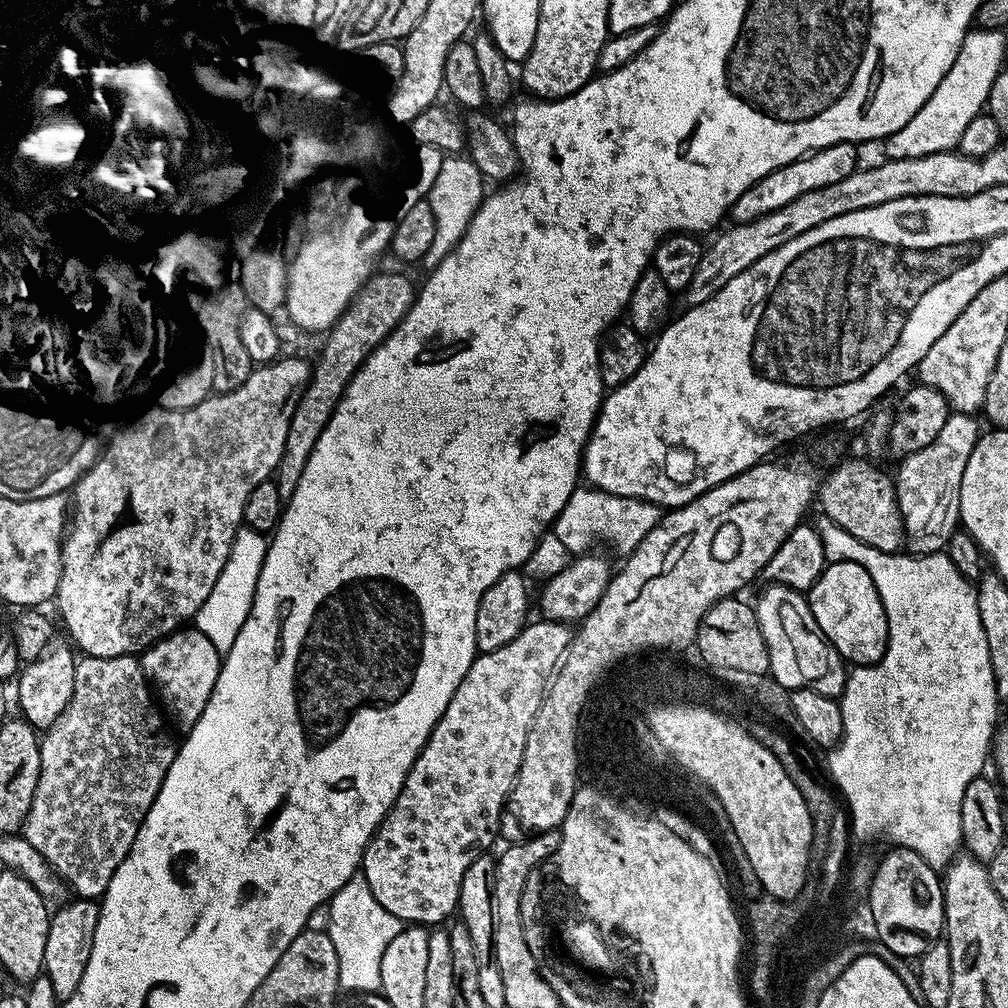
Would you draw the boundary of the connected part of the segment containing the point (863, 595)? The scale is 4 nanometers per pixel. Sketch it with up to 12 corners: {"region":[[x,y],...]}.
{"region":[[858,562],[829,563],[806,599],[852,666],[879,662],[888,623]]}

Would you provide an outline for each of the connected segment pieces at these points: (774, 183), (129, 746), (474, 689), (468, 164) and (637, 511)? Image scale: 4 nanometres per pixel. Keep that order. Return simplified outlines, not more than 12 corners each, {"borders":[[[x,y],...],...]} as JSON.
{"borders":[[[852,142],[831,144],[754,182],[730,210],[745,224],[857,171]],[[135,655],[84,656],[22,829],[103,897],[176,757]],[[573,629],[479,653],[364,847],[443,925],[496,840]],[[470,158],[445,159],[426,197],[436,237],[423,258],[440,264],[485,198]],[[578,486],[552,531],[571,555],[608,540],[630,554],[659,505]]]}

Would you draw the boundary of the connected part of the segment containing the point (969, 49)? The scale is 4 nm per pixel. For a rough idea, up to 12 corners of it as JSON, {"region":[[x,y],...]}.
{"region":[[1001,29],[964,36],[889,159],[951,151],[1003,69]]}

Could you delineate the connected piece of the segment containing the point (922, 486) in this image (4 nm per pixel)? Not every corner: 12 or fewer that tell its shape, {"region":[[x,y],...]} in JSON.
{"region":[[952,412],[899,461],[896,505],[913,553],[939,552],[960,524],[978,439]]}

